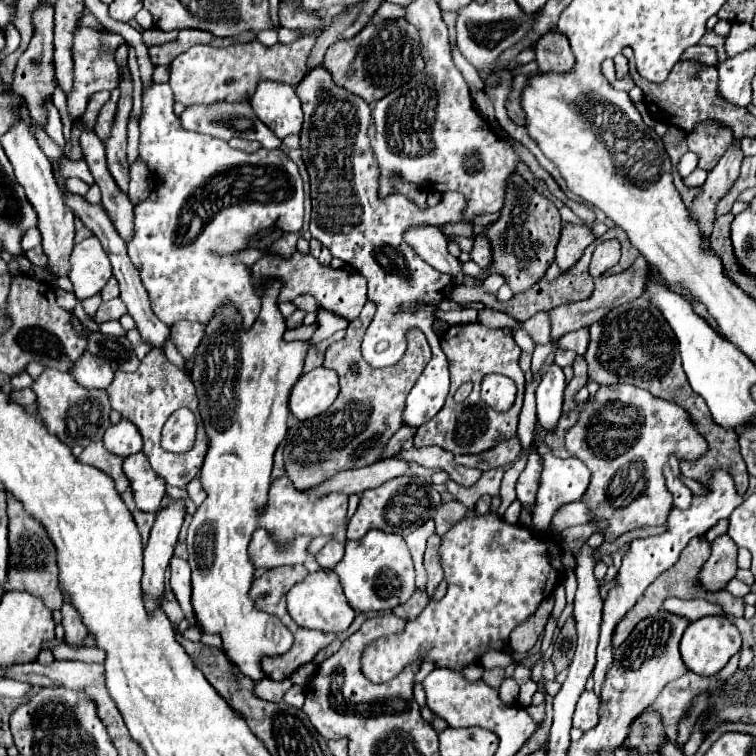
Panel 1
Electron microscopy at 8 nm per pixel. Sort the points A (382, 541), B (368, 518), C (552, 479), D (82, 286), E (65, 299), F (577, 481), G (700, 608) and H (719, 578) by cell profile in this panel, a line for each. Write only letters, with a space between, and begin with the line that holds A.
A
B
C F
D
E
G
H

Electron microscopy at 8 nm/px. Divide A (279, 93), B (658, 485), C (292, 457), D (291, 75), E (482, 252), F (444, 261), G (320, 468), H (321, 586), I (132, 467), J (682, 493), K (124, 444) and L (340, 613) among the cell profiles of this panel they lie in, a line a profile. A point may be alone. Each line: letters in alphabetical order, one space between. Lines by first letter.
A
B
C G
D
E
F
H L
I
J
K

